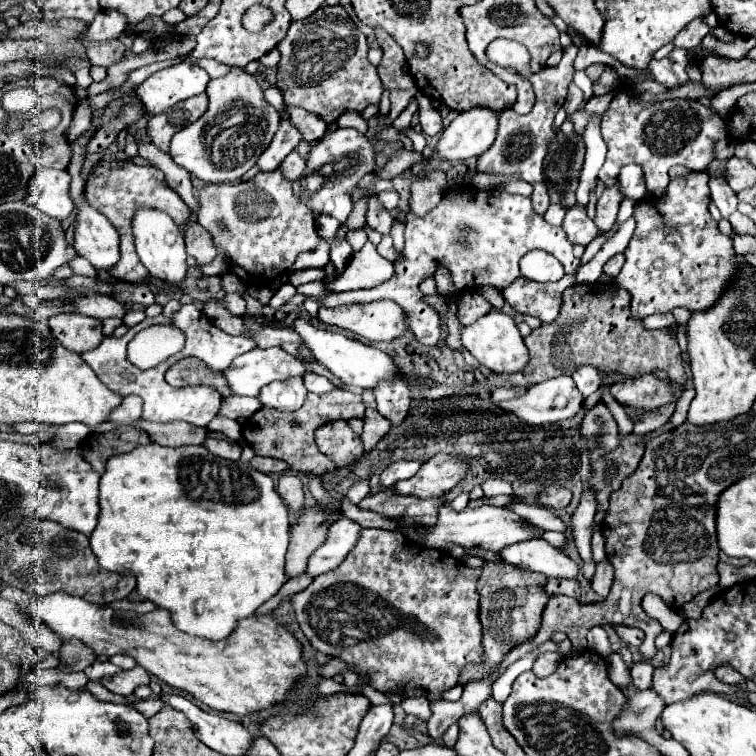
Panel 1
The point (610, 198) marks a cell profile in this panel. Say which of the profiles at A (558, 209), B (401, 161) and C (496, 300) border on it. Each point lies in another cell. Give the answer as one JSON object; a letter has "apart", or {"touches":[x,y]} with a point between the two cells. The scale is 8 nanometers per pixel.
{"A":"apart","B":"apart","C":"apart"}

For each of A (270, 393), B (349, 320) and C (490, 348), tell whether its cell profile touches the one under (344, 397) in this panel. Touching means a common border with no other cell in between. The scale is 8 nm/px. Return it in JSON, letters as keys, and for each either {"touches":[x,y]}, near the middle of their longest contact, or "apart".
{"A":{"touches":[286,411]},"B":"apart","C":"apart"}

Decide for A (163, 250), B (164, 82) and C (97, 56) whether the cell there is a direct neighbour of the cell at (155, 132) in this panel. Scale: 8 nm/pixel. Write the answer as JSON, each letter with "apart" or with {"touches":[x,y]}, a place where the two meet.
{"A":"apart","B":{"touches":[175,104]},"C":"apart"}

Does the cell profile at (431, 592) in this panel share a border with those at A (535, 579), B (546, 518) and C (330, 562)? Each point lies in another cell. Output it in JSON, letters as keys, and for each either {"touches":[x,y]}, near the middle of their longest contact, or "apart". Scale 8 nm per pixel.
{"A":{"touches":[481,627]},"B":"apart","C":{"touches":[343,558]}}

